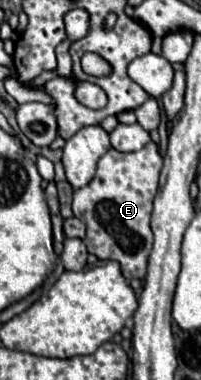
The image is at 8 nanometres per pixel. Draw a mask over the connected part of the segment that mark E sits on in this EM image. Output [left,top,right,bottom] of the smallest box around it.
[73,141,163,279]

